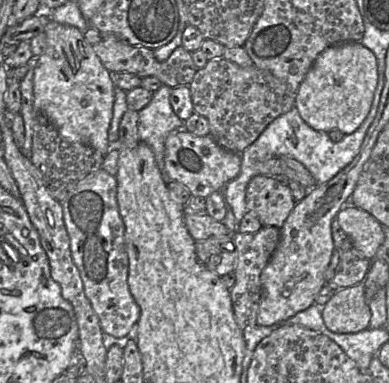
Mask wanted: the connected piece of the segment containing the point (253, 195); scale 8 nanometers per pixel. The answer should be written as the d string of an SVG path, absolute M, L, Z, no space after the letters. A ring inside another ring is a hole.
M261 174L250 180L245 200L247 211L253 213L263 227L279 229L296 204L288 186Z

